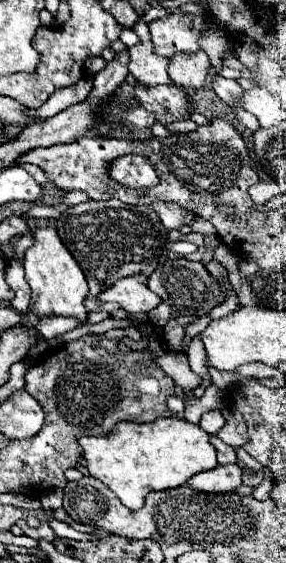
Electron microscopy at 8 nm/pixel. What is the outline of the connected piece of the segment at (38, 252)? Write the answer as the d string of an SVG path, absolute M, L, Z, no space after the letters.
M45 224L37 228L31 236L33 244L27 248L24 254L23 266L25 279L31 288L31 302L29 312L35 316L43 314L61 314L61 316L77 316L81 324L87 320L87 312L83 306L83 300L87 296L87 280L81 272L79 264L71 256L71 252L61 242L55 226Z

